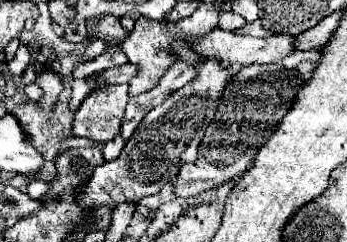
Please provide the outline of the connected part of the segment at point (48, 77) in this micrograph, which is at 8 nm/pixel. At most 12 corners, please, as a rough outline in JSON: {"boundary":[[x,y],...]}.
{"boundary":[[49,68],[35,82],[43,88],[41,106],[53,108],[63,90],[59,74]]}

